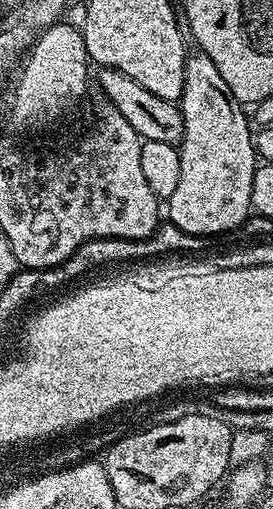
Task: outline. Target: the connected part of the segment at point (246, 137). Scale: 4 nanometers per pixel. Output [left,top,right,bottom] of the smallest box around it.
[165,50,257,238]

